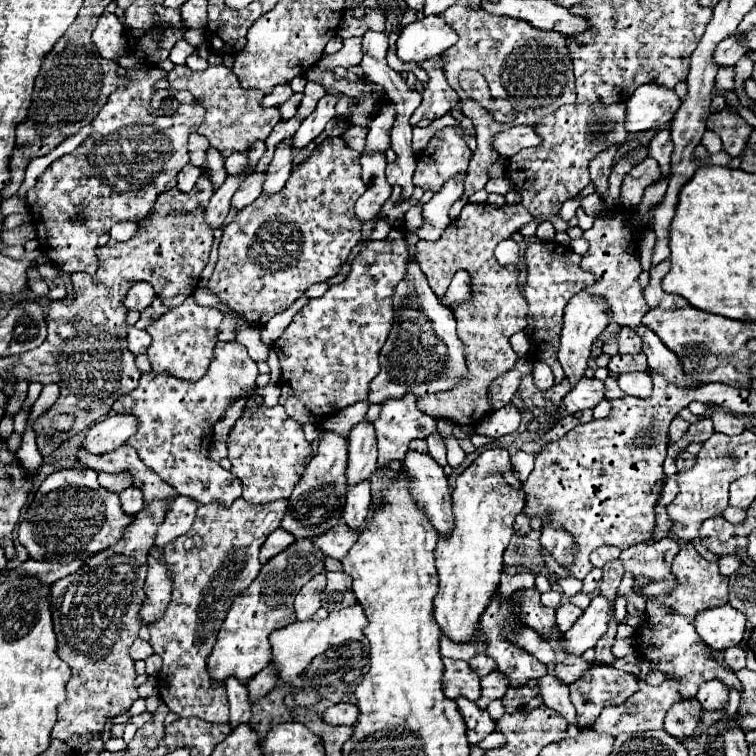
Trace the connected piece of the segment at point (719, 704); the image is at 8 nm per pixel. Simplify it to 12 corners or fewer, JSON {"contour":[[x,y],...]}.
{"contour":[[723,683],[701,685],[697,699],[705,711],[723,709],[729,691]]}

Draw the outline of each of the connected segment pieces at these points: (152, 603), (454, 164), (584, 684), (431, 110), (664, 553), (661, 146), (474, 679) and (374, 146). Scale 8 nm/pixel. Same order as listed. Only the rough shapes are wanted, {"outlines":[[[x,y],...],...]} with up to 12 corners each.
{"outlines":[[[147,557],[141,625],[163,617],[171,601],[169,565]],[[453,127],[417,155],[413,185],[437,193],[467,173],[471,149]],[[591,667],[569,685],[579,725],[591,727],[605,705],[625,703],[637,677]],[[443,57],[421,61],[429,81],[411,125],[443,117],[459,101],[443,73]],[[671,537],[623,549],[625,571],[649,577],[643,597],[671,593],[671,563],[679,543]],[[669,129],[649,143],[649,157],[659,161],[663,177],[669,175],[673,141]],[[445,659],[447,697],[481,697],[479,675],[467,661]],[[385,103],[371,123],[363,153],[391,147],[395,107]]]}

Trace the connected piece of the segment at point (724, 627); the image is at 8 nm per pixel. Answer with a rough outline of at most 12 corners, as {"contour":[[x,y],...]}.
{"contour":[[731,605],[707,609],[697,633],[713,651],[741,643],[745,615]]}

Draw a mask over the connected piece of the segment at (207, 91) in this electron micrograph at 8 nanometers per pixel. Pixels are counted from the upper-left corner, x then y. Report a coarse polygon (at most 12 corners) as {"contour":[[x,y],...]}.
{"contour":[[175,65],[169,97],[191,91],[199,135],[223,155],[247,153],[281,121],[231,69]]}

